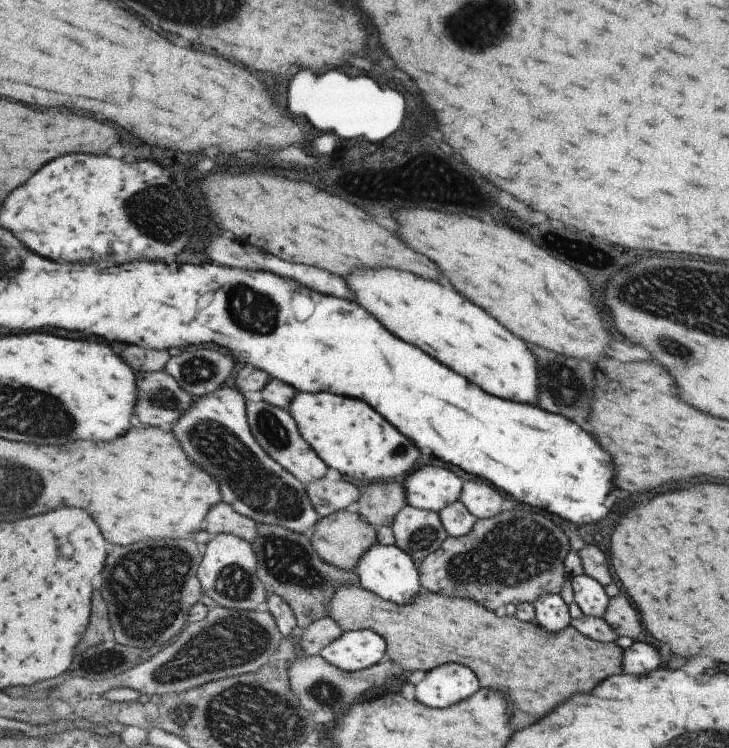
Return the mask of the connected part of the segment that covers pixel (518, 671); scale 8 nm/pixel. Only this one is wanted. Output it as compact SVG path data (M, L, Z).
M341 584L337 588L337 592L333 594L333 598L327 602L327 612L329 612L329 618L333 618L345 632L361 629L377 631L377 634L388 642L387 656L403 673L415 672L415 670L429 673L433 668L439 668L447 662L461 662L461 664L477 670L477 676L481 678L483 688L501 690L501 692L509 694L511 698L517 698L517 722L513 722L513 726L517 726L517 732L525 730L527 726L531 726L531 724L539 722L541 718L545 718L547 714L551 714L557 704L563 704L573 694L577 694L577 692L587 694L603 678L621 674L621 650L623 648L617 644L589 640L573 626L568 626L561 632L549 632L549 630L533 624L533 621L525 624L514 615L506 616L500 611L489 610L483 604L479 604L477 600L469 598L445 596L445 594L435 594L435 592L425 590L413 600L413 604L397 604L389 599L381 598L381 595L367 590L362 585Z

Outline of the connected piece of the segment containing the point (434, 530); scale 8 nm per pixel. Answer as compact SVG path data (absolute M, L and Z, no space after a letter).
M409 504L397 512L391 527L395 533L395 545L413 560L423 561L429 554L436 553L448 538L437 511L423 510Z

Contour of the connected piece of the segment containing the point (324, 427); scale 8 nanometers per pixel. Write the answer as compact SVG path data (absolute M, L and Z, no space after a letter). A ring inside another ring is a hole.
M297 392L289 412L297 420L301 436L321 455L325 464L342 475L355 480L391 480L411 474L421 462L445 466L441 460L425 456L419 446L401 434L387 418L383 418L371 404L357 398L337 396L331 392L307 394Z

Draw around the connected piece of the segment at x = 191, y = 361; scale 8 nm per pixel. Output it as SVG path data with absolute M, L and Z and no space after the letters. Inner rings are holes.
M197 346L197 350L174 353L164 371L175 377L185 392L201 397L217 392L229 378L233 381L238 368L235 360L221 350Z

